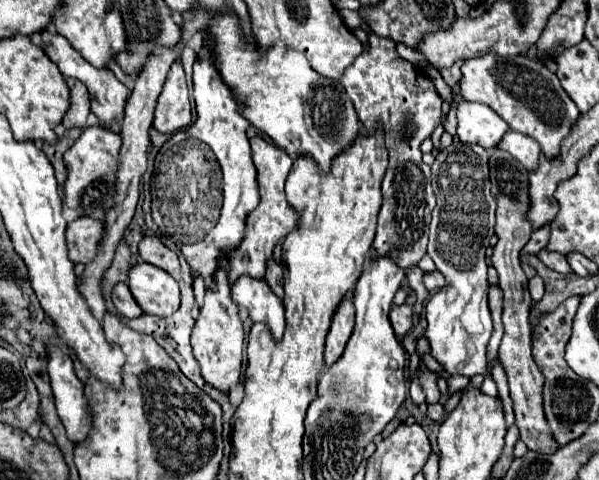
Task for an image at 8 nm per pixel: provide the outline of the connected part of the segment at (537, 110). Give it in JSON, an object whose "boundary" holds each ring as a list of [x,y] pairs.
{"boundary":[[[487,53],[485,57],[465,61],[461,65],[459,93],[467,101],[489,105],[509,129],[533,137],[549,159],[559,155],[561,139],[567,137],[567,131],[571,131],[571,125],[579,117],[577,105],[563,91],[557,75],[523,55],[499,57],[497,53]]]}

